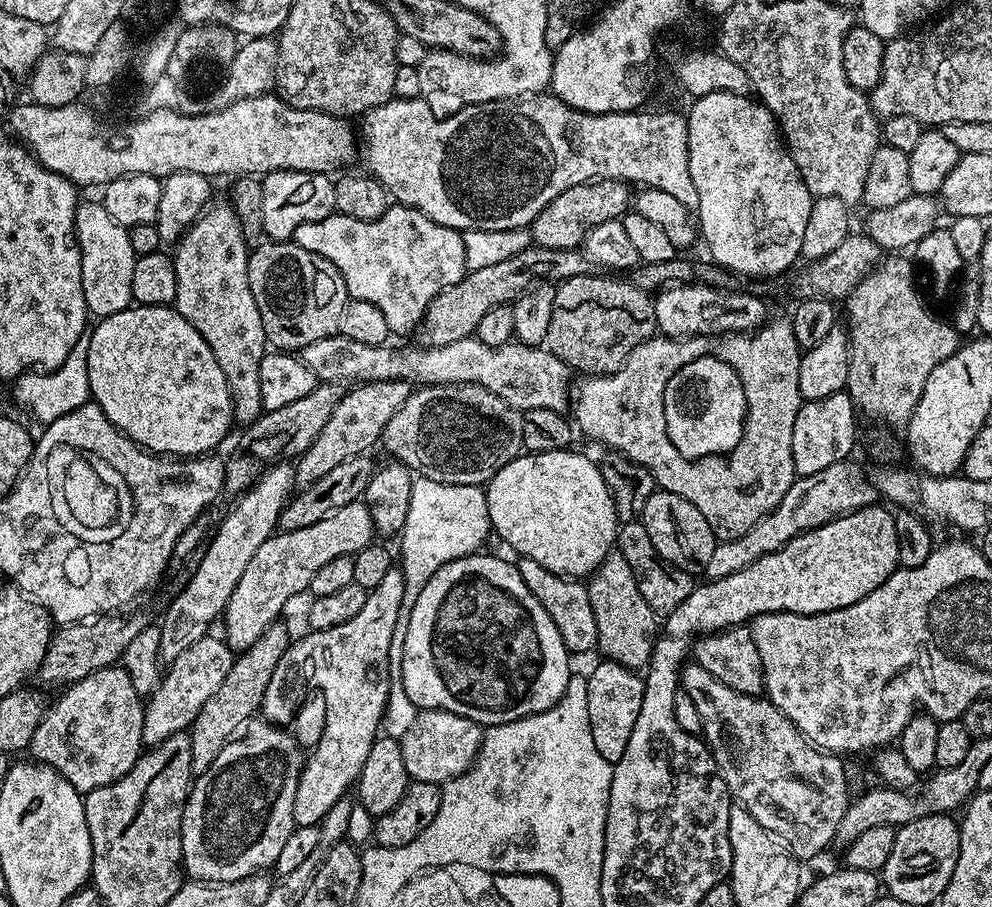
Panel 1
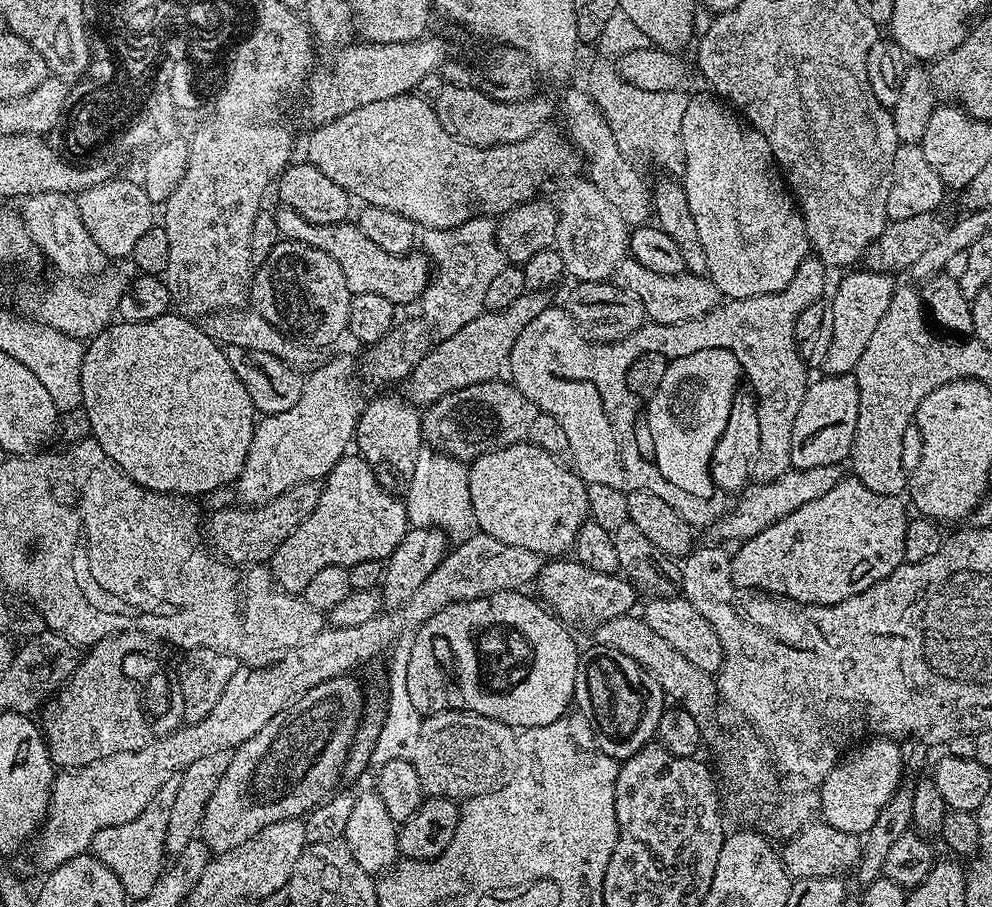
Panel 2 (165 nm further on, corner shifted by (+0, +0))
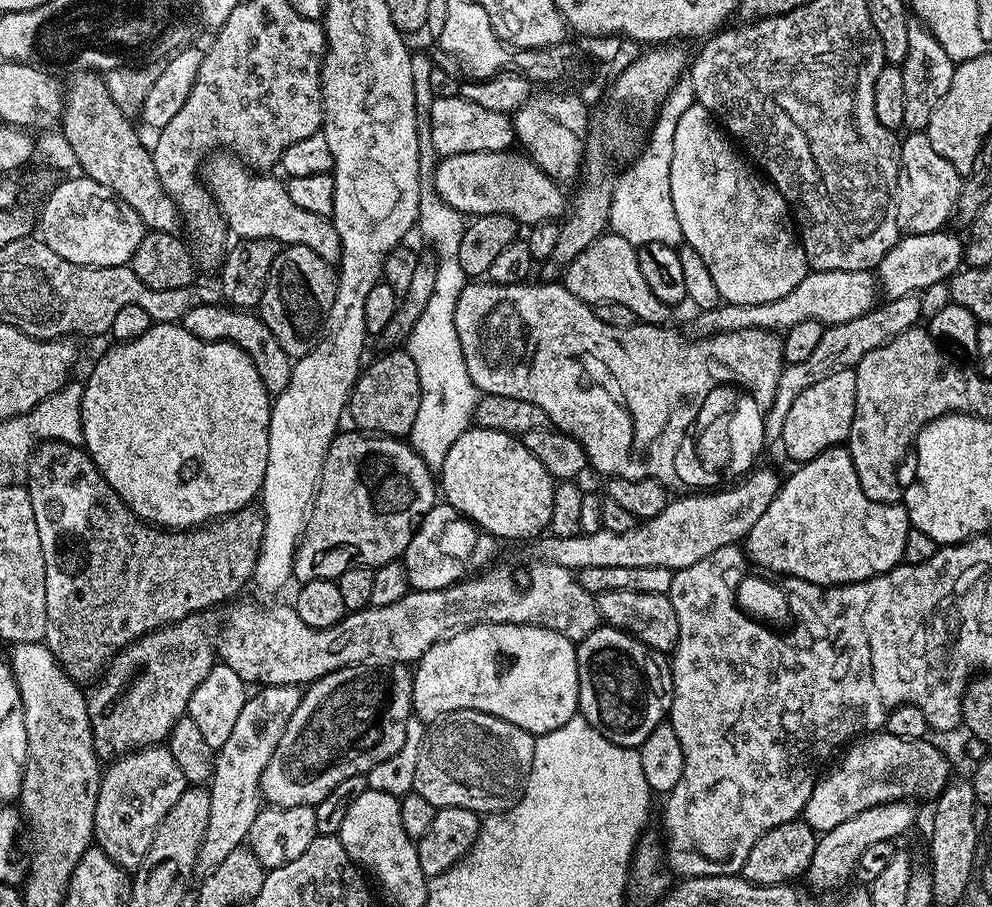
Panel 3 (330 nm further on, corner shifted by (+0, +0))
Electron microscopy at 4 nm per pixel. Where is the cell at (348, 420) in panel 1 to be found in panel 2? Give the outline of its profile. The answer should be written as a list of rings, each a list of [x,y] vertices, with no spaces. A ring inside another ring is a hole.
[[[525,290],[521,296],[514,298],[510,306],[497,312],[485,310],[478,318],[474,318],[474,322],[466,322],[466,326],[458,330],[458,334],[443,337],[433,348],[431,345],[412,365],[403,385],[403,395],[417,406],[427,406],[454,390],[497,379],[505,371],[508,354],[518,334],[530,322],[534,322],[534,318],[538,318],[542,310],[553,307],[552,294],[548,290]]]

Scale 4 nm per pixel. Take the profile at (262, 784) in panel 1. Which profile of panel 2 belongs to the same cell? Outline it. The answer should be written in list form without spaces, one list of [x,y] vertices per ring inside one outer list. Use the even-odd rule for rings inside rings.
[[[352,674],[336,676],[314,686],[289,708],[274,714],[274,718],[270,718],[254,738],[242,742],[232,752],[230,766],[226,766],[226,774],[222,774],[222,782],[218,782],[214,794],[210,794],[210,802],[206,802],[206,812],[200,823],[199,835],[213,853],[230,852],[242,846],[252,840],[258,830],[274,822],[303,817],[337,787],[336,779],[341,779],[342,769],[362,724],[362,712],[356,709],[360,700],[360,684],[354,677]]]

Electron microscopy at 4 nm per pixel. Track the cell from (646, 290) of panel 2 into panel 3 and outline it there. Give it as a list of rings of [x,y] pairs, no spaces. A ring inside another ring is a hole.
[[[615,234],[599,236],[593,244],[586,246],[574,262],[564,266],[562,283],[574,298],[590,305],[617,304],[634,310],[637,321],[645,324],[667,325],[670,306],[662,302],[662,298],[654,295],[654,290],[646,286],[646,278],[642,278],[642,270],[638,270],[636,257],[637,245],[626,242],[626,238]]]

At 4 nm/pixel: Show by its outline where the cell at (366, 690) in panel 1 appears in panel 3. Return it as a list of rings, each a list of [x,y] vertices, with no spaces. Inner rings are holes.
[[[446,502],[433,504],[432,509],[422,518],[416,532],[404,550],[402,563],[408,575],[409,589],[429,592],[449,588],[467,577],[476,564],[476,551],[480,548],[480,560],[488,564],[496,556],[497,537],[481,535],[475,524],[462,515],[457,508]]]

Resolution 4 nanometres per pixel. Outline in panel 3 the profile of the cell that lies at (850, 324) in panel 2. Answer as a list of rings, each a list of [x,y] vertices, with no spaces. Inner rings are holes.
[[[949,230],[930,234],[901,235],[886,258],[882,258],[878,269],[878,288],[887,299],[897,300],[903,296],[919,294],[934,282],[948,282],[960,271],[964,264],[964,240]]]

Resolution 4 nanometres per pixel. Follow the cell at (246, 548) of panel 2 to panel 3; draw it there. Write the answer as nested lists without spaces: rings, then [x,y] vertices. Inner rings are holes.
[[[249,506],[249,507],[246,507],[246,508],[243,508],[243,509],[242,509],[242,510],[238,510],[238,511],[237,511],[237,512],[235,512],[235,513],[234,513],[234,514],[230,514],[230,515],[229,515],[229,516],[221,516],[221,517],[220,517],[220,519],[219,519],[219,520],[214,520],[214,521],[211,521],[211,522],[209,522],[209,523],[207,523],[207,524],[205,524],[205,525],[203,525],[203,526],[201,526],[201,527],[198,527],[198,528],[194,528],[194,529],[191,529],[191,530],[165,530],[165,529],[163,529],[163,528],[161,528],[161,527],[159,527],[159,526],[153,526],[153,525],[151,525],[151,524],[149,524],[149,523],[147,523],[147,522],[145,522],[145,523],[144,523],[144,524],[143,524],[143,525],[142,525],[142,527],[140,527],[140,528],[38,528],[38,542],[42,542],[42,558],[43,558],[43,559],[44,559],[44,565],[45,565],[45,566],[46,566],[46,634],[45,634],[45,635],[44,635],[44,639],[43,639],[43,641],[42,641],[42,642],[43,642],[43,644],[45,644],[45,646],[47,646],[47,647],[48,647],[48,649],[50,649],[50,651],[52,651],[52,653],[53,653],[53,654],[54,654],[54,658],[55,658],[55,659],[56,659],[56,661],[57,661],[57,662],[58,662],[58,663],[59,663],[59,664],[61,664],[61,665],[62,665],[62,666],[63,666],[63,668],[64,668],[64,673],[65,673],[65,674],[66,674],[66,675],[68,675],[68,676],[69,676],[69,678],[71,678],[71,679],[72,679],[72,680],[75,680],[75,681],[76,681],[76,683],[77,683],[77,684],[79,684],[79,685],[81,685],[81,686],[84,686],[84,685],[87,685],[87,683],[86,683],[86,682],[87,682],[87,680],[92,680],[92,679],[93,679],[93,680],[92,680],[92,681],[95,681],[95,680],[96,680],[96,679],[97,679],[97,677],[99,677],[99,676],[100,676],[100,675],[101,675],[101,673],[103,673],[103,672],[104,672],[104,671],[105,671],[105,669],[107,669],[107,667],[108,667],[108,665],[109,665],[109,664],[111,664],[111,662],[112,662],[112,660],[113,660],[113,658],[114,658],[114,657],[115,657],[115,656],[116,656],[116,653],[117,653],[117,652],[120,652],[120,651],[121,651],[121,650],[122,650],[122,649],[124,649],[124,648],[127,648],[127,647],[128,647],[128,645],[130,645],[130,644],[133,644],[133,642],[135,642],[135,640],[141,640],[141,639],[142,639],[142,637],[143,637],[143,636],[144,636],[144,635],[145,635],[145,634],[146,634],[146,633],[148,633],[148,632],[154,632],[154,631],[156,631],[156,629],[157,629],[157,628],[167,628],[167,627],[168,627],[168,625],[169,625],[169,624],[178,624],[178,623],[180,623],[180,621],[181,621],[181,620],[185,620],[185,619],[186,619],[186,617],[187,617],[187,616],[194,616],[194,615],[197,615],[197,614],[200,614],[200,613],[203,613],[203,612],[204,612],[204,611],[205,611],[205,610],[208,610],[208,609],[204,609],[204,608],[212,608],[212,607],[214,607],[214,606],[215,606],[215,604],[220,604],[220,603],[222,603],[222,602],[223,602],[223,600],[228,600],[228,599],[229,599],[229,600],[228,600],[228,601],[231,601],[231,600],[232,600],[232,599],[233,599],[233,598],[236,598],[236,597],[232,597],[232,598],[231,598],[231,596],[236,596],[236,595],[238,595],[238,594],[239,594],[239,592],[240,592],[240,591],[242,591],[242,590],[243,590],[243,588],[244,588],[244,583],[246,583],[246,582],[247,582],[247,583],[249,583],[249,581],[251,581],[251,580],[252,580],[252,575],[253,575],[253,574],[254,574],[254,570],[255,570],[255,569],[256,569],[256,563],[257,563],[257,562],[258,562],[258,554],[259,554],[259,553],[260,553],[260,547],[261,547],[261,546],[262,546],[262,538],[263,538],[263,537],[264,537],[264,514],[263,514],[263,511],[261,511],[261,509],[260,509],[260,508],[259,508],[259,507],[256,507],[256,506]]]

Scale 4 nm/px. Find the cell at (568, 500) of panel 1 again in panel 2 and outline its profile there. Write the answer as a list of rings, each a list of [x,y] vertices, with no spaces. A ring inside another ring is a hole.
[[[521,442],[499,448],[471,461],[468,468],[470,502],[476,519],[475,527],[500,542],[536,551],[543,558],[560,558],[571,549],[578,530],[589,519],[589,485],[583,484],[563,463],[547,456],[540,448]]]

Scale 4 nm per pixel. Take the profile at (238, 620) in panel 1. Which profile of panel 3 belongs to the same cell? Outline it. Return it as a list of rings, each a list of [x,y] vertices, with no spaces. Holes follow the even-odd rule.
[[[359,430],[341,431],[332,439],[322,470],[320,488],[312,507],[312,517],[295,552],[293,577],[300,584],[337,580],[346,570],[377,568],[403,557],[410,538],[433,504],[438,500],[438,484],[433,469],[422,462],[411,443],[395,436],[365,434]]]

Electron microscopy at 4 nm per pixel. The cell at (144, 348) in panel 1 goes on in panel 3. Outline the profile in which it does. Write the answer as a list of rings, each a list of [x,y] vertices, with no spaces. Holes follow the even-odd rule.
[[[153,323],[142,338],[134,338],[130,342],[119,342],[97,362],[84,384],[81,400],[81,434],[86,455],[93,460],[106,482],[126,502],[128,509],[139,520],[165,530],[191,530],[221,516],[229,516],[238,510],[249,507],[259,497],[260,487],[266,478],[266,450],[268,449],[268,431],[270,430],[270,414],[272,413],[273,397],[262,382],[262,374],[258,374],[254,362],[242,349],[230,340],[203,340],[190,334],[179,323]]]

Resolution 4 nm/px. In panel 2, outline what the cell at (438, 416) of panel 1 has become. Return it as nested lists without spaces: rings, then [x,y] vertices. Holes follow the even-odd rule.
[[[497,378],[438,398],[423,409],[420,426],[427,447],[445,452],[455,460],[471,462],[487,452],[521,443],[536,415],[538,410],[526,394],[519,392],[507,379]]]

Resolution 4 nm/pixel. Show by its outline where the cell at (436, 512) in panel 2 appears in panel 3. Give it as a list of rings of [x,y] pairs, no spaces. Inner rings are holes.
[[[419,52],[413,53],[411,69],[415,98],[415,120],[418,122],[418,170],[419,170],[419,218],[417,231],[421,232],[432,243],[431,249],[437,259],[437,278],[433,294],[425,310],[419,315],[412,331],[406,336],[406,350],[410,358],[414,358],[414,366],[418,366],[418,382],[420,383],[420,405],[414,418],[414,426],[409,430],[407,439],[426,462],[426,466],[438,470],[446,462],[450,448],[462,434],[473,427],[476,407],[482,393],[474,386],[470,372],[466,370],[466,358],[462,354],[462,342],[458,342],[458,330],[454,330],[454,310],[458,306],[458,298],[462,294],[466,277],[462,266],[458,266],[458,246],[462,242],[462,234],[466,220],[461,213],[445,204],[435,188],[434,173],[442,157],[439,156],[431,137],[430,110],[433,108],[435,96],[430,85],[430,70],[433,61]]]

